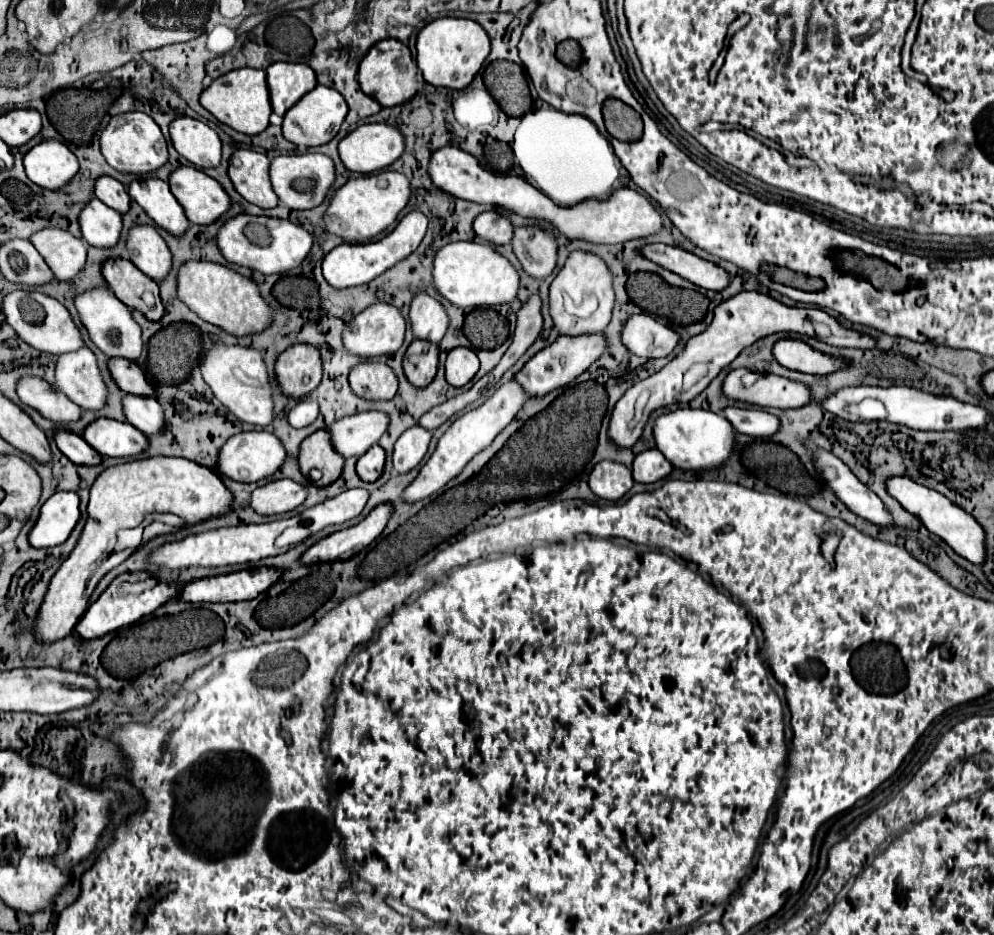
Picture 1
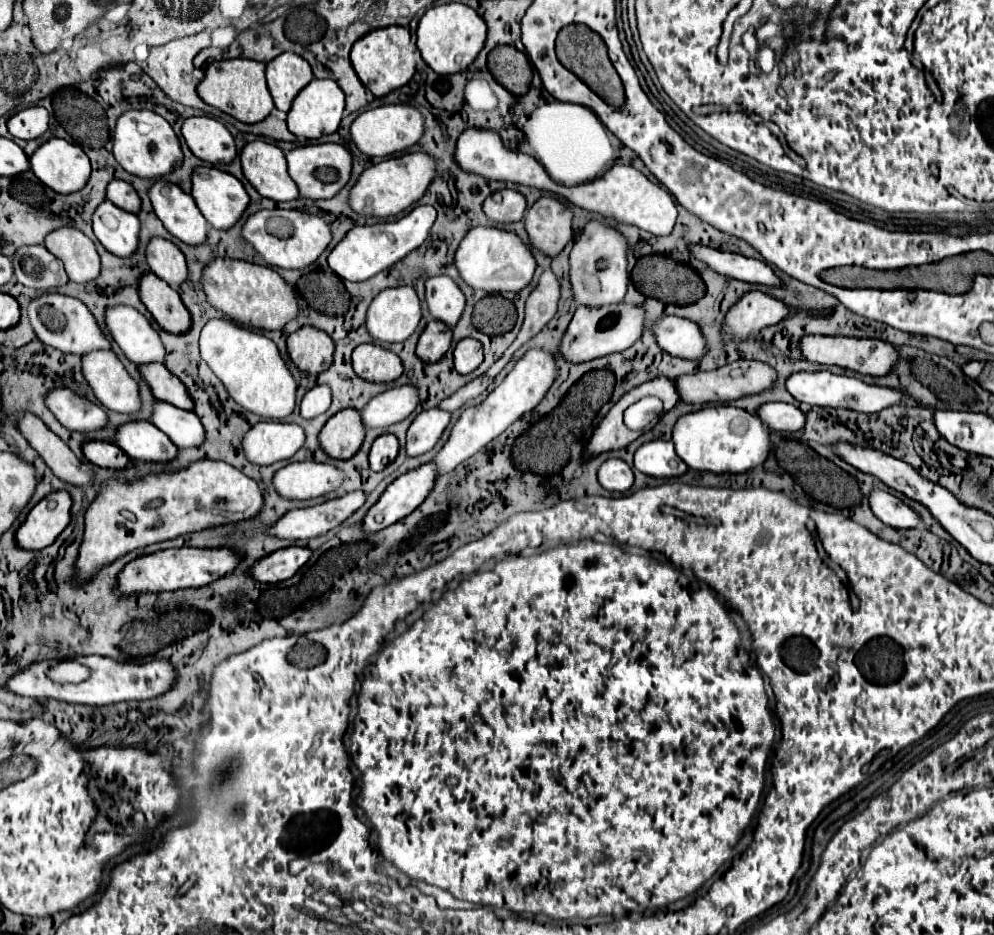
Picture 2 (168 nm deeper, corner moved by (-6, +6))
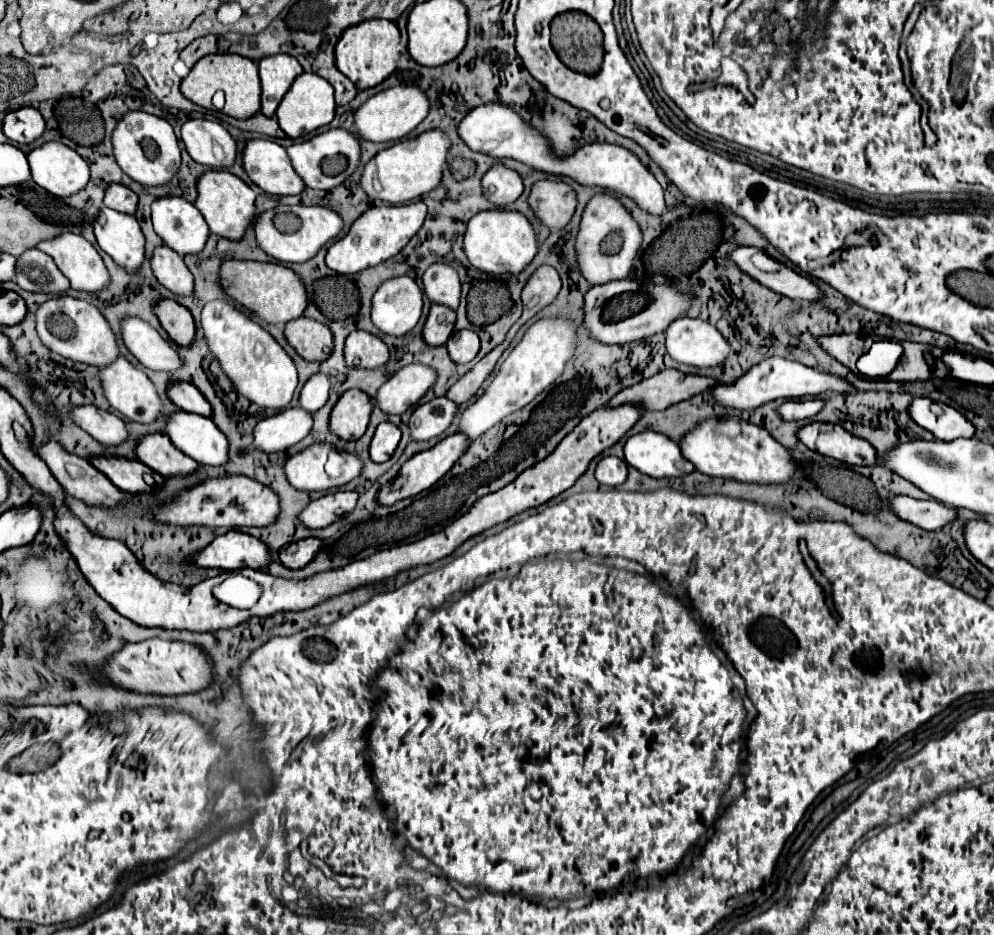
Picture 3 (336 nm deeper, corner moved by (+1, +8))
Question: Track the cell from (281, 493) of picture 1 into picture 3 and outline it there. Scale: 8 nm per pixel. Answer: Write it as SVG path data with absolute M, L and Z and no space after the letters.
M310 445L308 449L292 455L284 465L288 483L300 491L328 491L346 485L360 473L362 461L358 457L350 457L348 473L342 473L340 477L328 477L324 473L328 451L328 445Z

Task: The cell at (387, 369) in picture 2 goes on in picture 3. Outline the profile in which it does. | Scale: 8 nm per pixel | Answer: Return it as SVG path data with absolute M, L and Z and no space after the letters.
M354 331L346 339L344 357L348 367L378 369L390 359L390 353L388 353L388 347L382 343L382 339L366 331Z

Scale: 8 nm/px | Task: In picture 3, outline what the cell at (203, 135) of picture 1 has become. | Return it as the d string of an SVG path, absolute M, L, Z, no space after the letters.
M190 119L182 125L182 141L190 157L206 167L230 167L236 159L236 141L214 121Z

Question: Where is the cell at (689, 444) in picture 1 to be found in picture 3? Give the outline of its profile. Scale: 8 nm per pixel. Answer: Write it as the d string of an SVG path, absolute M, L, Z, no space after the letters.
M714 417L700 421L692 433L680 439L680 449L684 457L692 461L696 471L710 477L736 479L746 483L784 483L796 469L792 455L766 429L748 425L746 421L740 421L740 417Z

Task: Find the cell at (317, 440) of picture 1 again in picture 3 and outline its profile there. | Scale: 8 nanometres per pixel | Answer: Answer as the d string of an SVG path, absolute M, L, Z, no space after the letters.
M360 389L344 393L330 413L330 429L342 441L356 441L364 435L370 421L372 403Z

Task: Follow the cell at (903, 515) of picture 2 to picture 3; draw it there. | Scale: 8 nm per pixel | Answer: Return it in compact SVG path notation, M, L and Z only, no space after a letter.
M896 495L888 499L888 507L892 513L896 513L898 519L908 521L920 529L936 531L950 523L956 517L956 511L938 503L938 501L918 501L912 497Z

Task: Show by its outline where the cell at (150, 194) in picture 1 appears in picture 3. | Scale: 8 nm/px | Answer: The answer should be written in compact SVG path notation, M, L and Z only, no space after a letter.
M160 197L152 203L154 231L178 255L200 253L210 231L202 213L184 197Z

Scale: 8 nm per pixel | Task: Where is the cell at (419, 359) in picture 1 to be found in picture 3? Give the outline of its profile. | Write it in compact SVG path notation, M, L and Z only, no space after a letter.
M432 305L422 329L422 337L430 347L440 347L452 335L456 313L444 305Z

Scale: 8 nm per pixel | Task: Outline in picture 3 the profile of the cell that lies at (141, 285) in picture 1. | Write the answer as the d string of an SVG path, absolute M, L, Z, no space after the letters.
M162 299L154 305L154 313L168 333L168 337L178 345L190 345L194 339L194 319L186 307L172 299Z

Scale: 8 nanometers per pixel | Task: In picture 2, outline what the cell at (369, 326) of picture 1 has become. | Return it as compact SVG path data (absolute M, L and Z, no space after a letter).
M411 285L381 291L367 311L367 331L383 343L409 339L421 321L421 301Z

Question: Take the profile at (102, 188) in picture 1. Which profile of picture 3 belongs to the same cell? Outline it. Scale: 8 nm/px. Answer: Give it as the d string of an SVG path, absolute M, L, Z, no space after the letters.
M112 183L106 189L104 205L110 207L110 209L114 209L114 211L120 211L120 213L134 215L136 213L136 205L138 205L138 195L132 189L128 189L126 185Z

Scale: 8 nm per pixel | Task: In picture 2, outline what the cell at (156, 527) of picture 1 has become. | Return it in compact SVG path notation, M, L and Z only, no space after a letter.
M195 461L177 473L147 475L141 481L107 481L85 513L85 539L75 563L77 577L87 581L97 569L117 557L151 543L175 539L185 533L253 519L263 509L259 485L239 469L219 461Z

